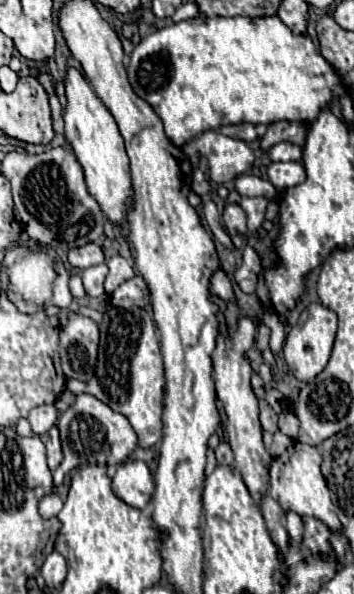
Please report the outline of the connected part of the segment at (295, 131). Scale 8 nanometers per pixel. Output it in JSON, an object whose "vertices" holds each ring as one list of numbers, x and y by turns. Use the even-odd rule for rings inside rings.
{"vertices":[[277,121,277,123,271,123,267,127,263,141,261,141,261,149,267,151,275,143,287,141,287,139,293,139,295,145,303,147,305,135,307,135,307,125,305,123,299,123,299,121]]}

